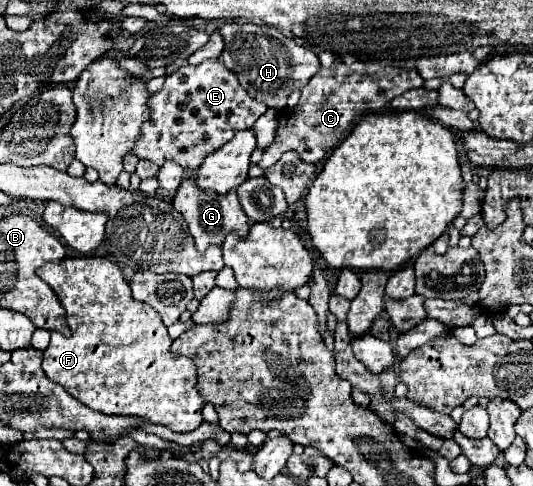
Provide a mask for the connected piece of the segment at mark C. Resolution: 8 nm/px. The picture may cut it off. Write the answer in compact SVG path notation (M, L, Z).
M335 61L329 69L319 69L315 77L301 89L301 99L295 107L283 109L279 115L279 127L275 141L265 149L263 159L257 163L261 169L271 167L279 161L279 157L295 149L301 159L307 163L317 163L325 159L325 153L333 151L333 147L349 135L353 123L359 121L361 115L369 111L377 111L387 105L393 97L413 89L423 87L423 77L419 77L417 69L401 69L391 61L366 62L355 61L350 65L343 61Z

